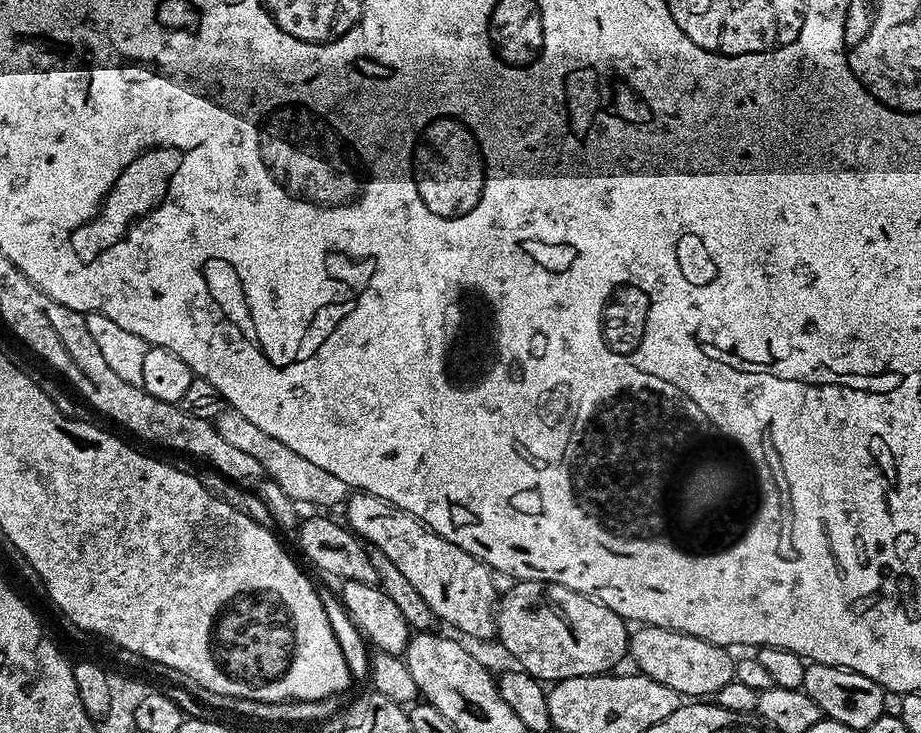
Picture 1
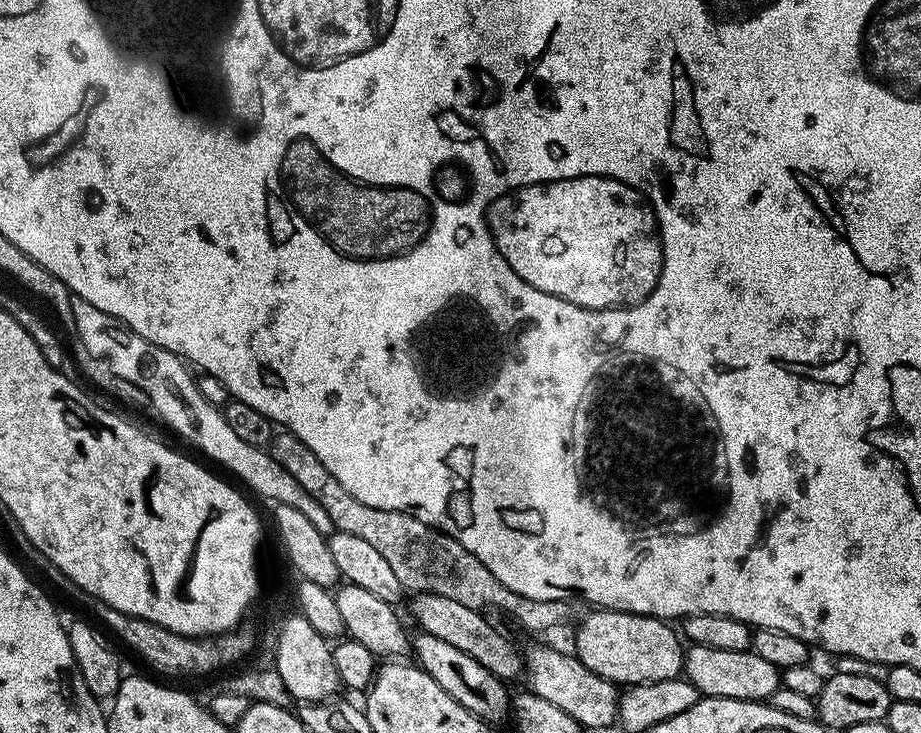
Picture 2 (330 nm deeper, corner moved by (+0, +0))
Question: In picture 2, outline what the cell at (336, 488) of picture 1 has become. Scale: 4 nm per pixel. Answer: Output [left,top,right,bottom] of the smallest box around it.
[270,431,568,632]

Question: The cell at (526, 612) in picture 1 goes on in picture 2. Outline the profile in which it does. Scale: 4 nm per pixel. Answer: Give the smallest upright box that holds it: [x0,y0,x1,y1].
[574,610,685,686]

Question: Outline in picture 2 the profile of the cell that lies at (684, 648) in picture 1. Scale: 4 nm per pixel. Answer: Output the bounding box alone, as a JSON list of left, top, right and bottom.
[683,644,782,701]

